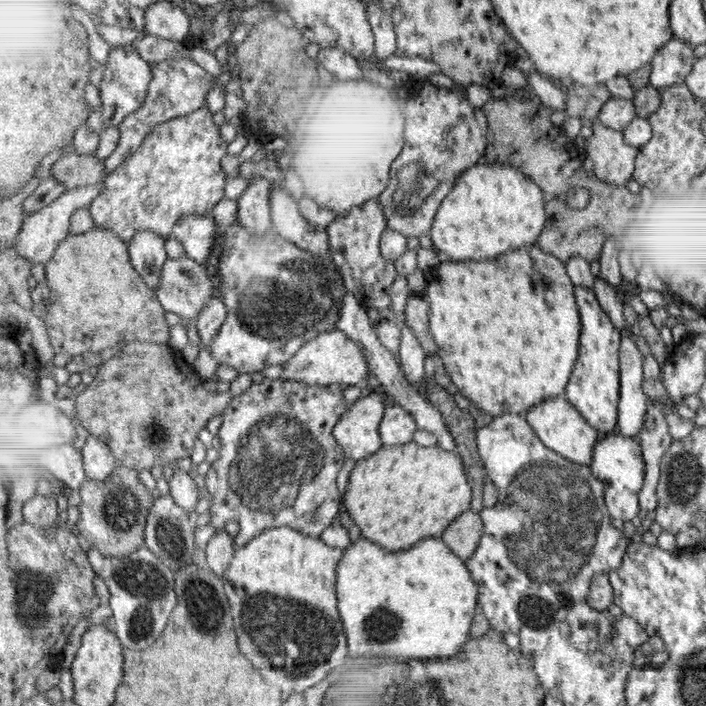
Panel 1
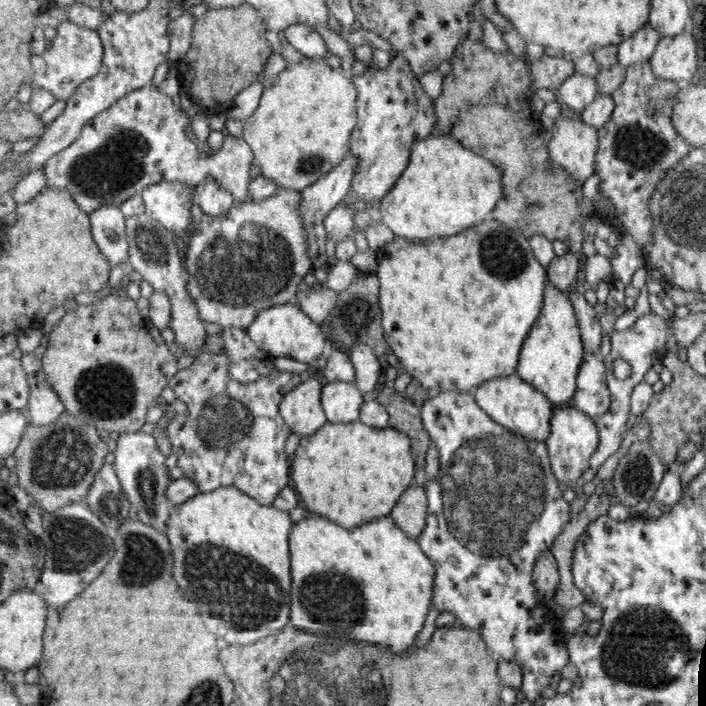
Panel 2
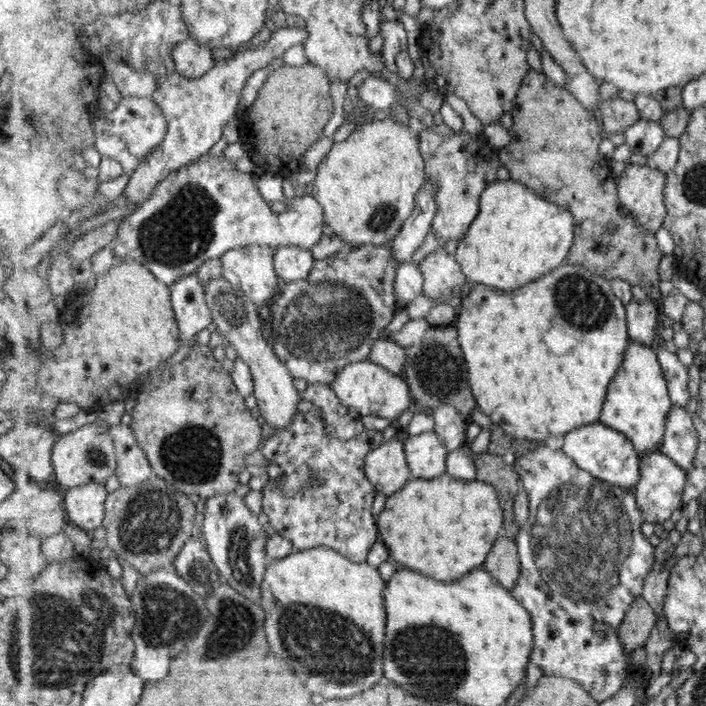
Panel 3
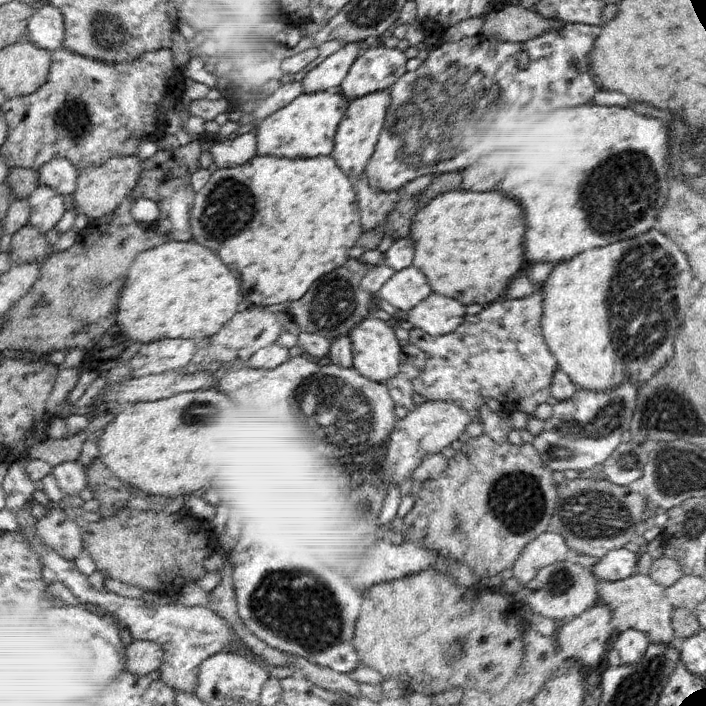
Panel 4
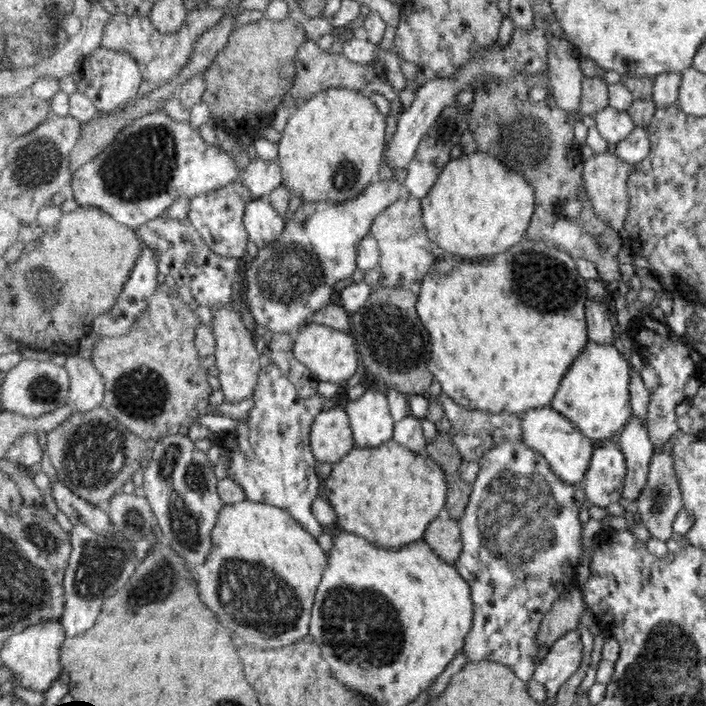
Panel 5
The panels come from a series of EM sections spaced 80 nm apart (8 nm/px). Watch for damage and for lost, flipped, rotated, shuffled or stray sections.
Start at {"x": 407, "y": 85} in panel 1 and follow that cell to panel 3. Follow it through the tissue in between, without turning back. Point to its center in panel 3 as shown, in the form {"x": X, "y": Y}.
{"x": 462, "y": 167}

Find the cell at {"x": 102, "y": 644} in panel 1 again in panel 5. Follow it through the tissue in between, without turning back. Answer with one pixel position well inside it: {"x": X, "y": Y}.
{"x": 34, "y": 656}

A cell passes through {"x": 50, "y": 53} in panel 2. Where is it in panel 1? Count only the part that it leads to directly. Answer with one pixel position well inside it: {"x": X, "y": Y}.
{"x": 125, "y": 84}

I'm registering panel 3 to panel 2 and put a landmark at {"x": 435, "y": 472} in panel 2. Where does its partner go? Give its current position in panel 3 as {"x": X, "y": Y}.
{"x": 523, "y": 520}

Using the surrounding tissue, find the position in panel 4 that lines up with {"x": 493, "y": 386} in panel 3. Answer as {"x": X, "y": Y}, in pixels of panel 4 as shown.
{"x": 326, "y": 256}

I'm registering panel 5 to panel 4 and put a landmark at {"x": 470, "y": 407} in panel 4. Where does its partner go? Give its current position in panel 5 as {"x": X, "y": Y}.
{"x": 236, "y": 399}

